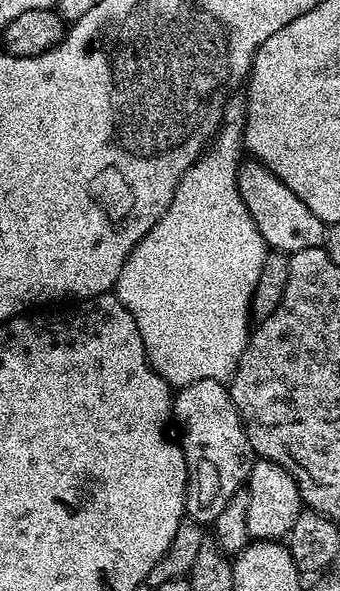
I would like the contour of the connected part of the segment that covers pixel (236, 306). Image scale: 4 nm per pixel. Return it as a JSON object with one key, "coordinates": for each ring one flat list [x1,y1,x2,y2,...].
{"coordinates":[[234,93,222,106,222,124,218,126,218,134,210,140,206,150,202,152,198,160,186,170,184,177,180,177,180,181,176,185,176,193,172,197,168,209,162,214,160,221,156,221,156,225,152,225,152,229,136,245,136,249,132,249,132,253,124,261,124,269,120,269,120,277,116,284,118,300,124,305,124,309,128,309,128,313,132,313,132,321,136,321,136,329,140,329,146,357,154,366,154,371,160,373,160,377,164,377,164,381,174,389,192,385,192,381,215,379,221,383,226,383,233,379,234,371,238,368,238,362,246,348,246,340,252,331,250,302,252,301,252,293,256,289,256,281,260,281,260,269,264,269,264,257,268,246,260,229,257,228,256,221,252,219,248,207,241,200,240,189,237,188,238,168,244,159,242,135,245,131,246,105,243,96,240,97,238,93]]}

